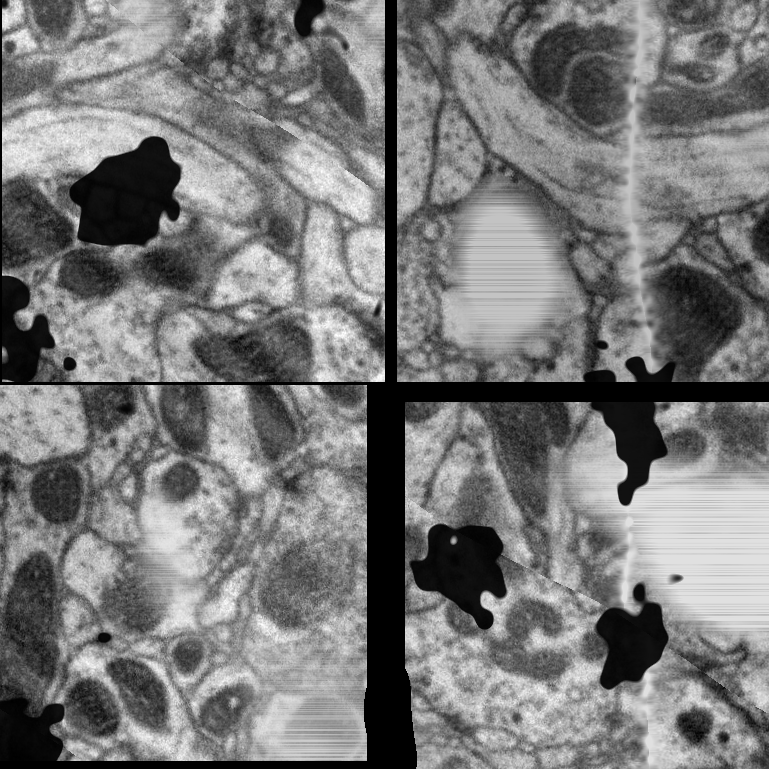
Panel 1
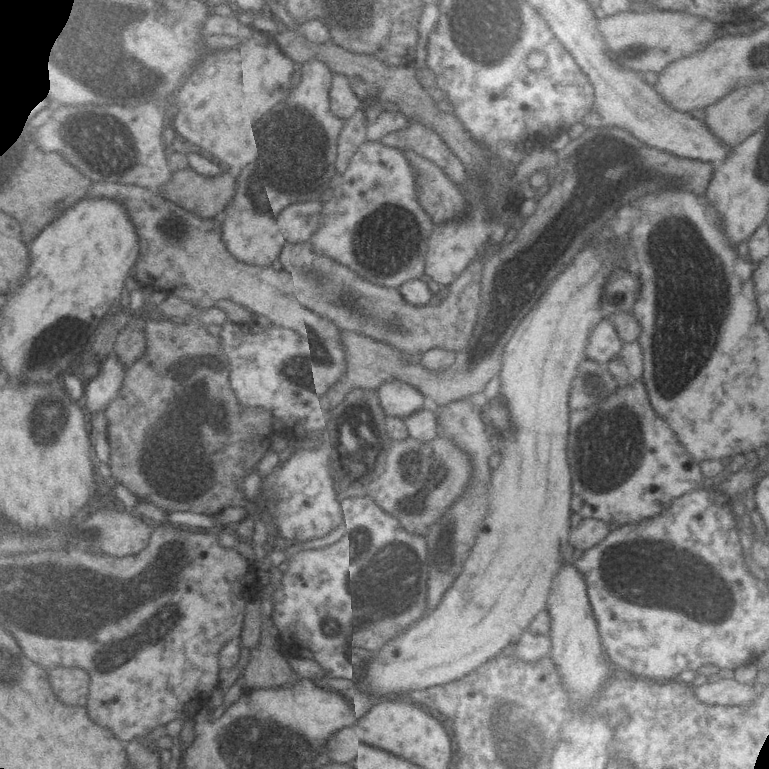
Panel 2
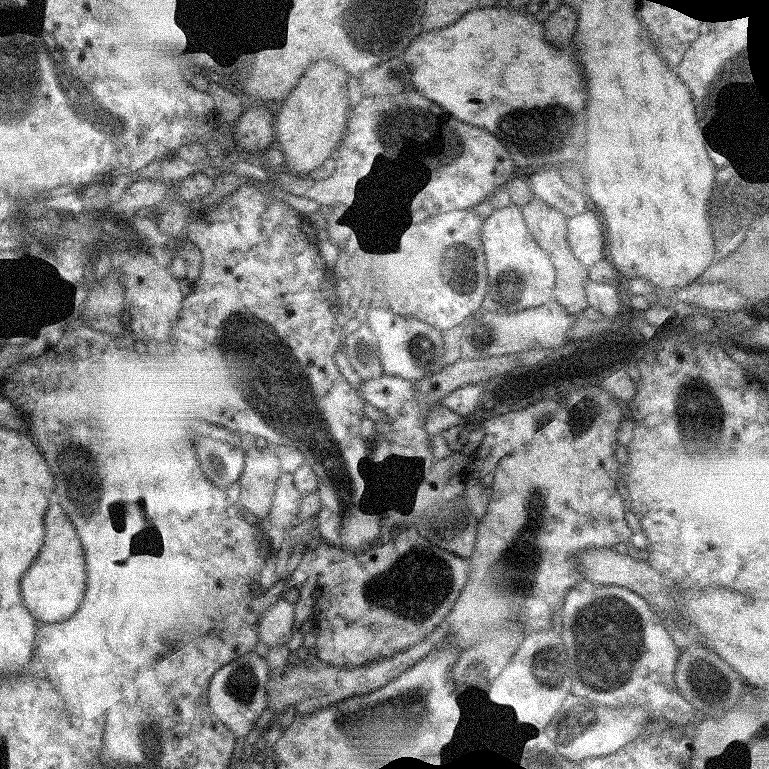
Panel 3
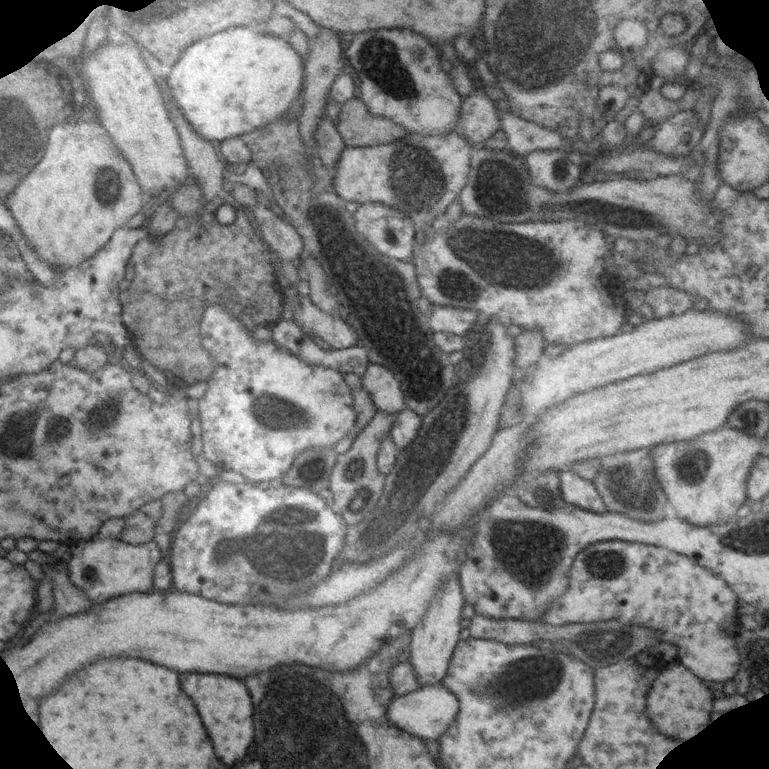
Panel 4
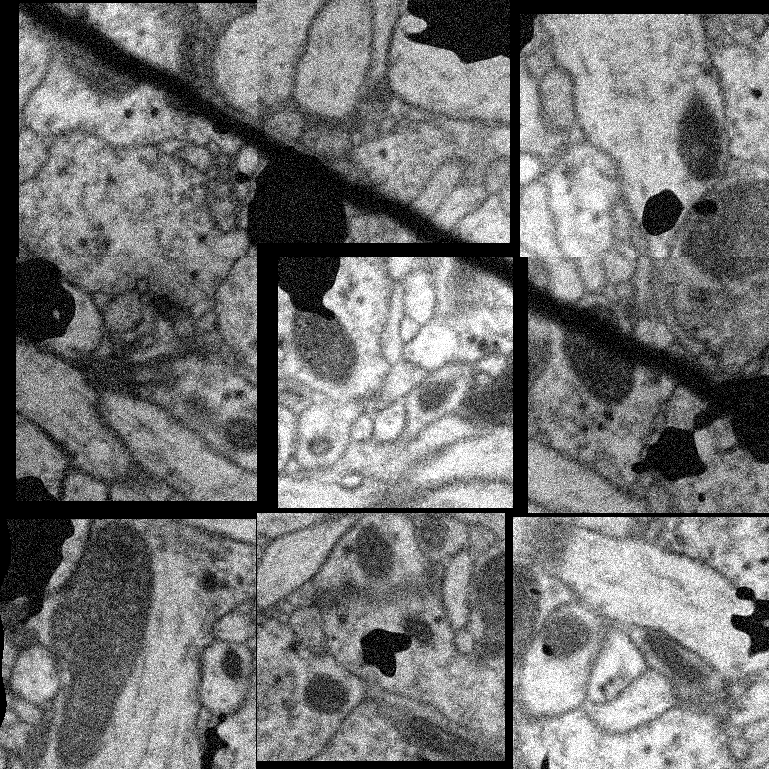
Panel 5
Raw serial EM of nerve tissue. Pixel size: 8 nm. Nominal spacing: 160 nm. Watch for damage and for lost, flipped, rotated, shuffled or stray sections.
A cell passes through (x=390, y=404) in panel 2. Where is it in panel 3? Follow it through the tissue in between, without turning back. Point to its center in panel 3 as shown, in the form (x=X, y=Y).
(x=409, y=349)

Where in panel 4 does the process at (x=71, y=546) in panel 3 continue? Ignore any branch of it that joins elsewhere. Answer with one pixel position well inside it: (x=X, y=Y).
(x=224, y=702)

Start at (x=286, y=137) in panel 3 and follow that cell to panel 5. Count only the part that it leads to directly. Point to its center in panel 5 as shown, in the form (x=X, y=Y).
(x=329, y=82)

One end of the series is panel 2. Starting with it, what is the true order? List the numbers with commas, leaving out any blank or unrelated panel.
2, 1, 4, 5, 3

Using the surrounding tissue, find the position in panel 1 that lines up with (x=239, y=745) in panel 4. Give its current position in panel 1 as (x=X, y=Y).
(x=453, y=201)

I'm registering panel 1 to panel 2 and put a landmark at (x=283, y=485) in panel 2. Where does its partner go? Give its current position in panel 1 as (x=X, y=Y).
(x=688, y=715)

